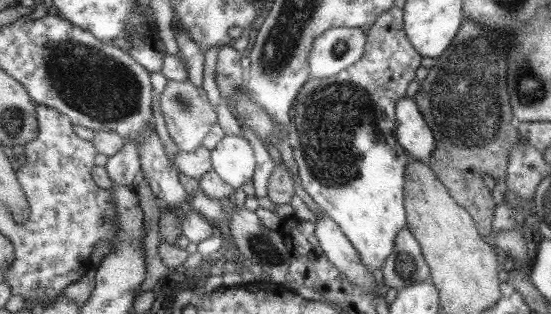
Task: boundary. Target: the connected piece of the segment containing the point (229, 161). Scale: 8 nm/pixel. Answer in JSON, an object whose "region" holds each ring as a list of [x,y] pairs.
{"region":[[[225,135],[211,151],[212,170],[230,187],[252,182],[256,159],[250,142],[244,136]]]}

